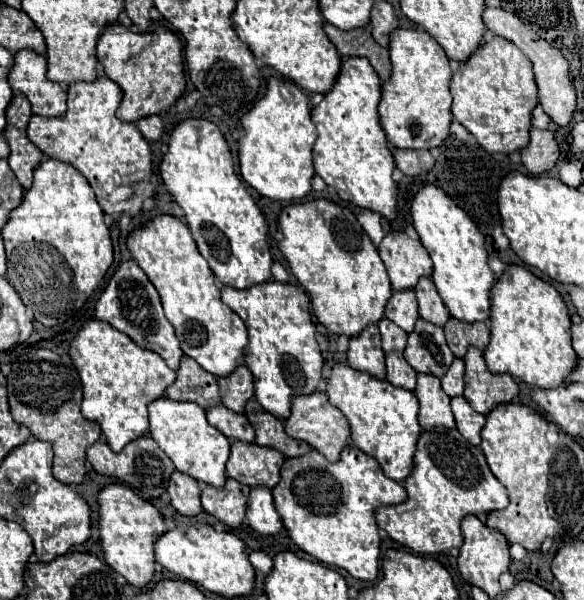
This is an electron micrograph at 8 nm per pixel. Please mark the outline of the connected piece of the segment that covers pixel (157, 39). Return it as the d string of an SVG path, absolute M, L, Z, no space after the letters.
M122 24L106 28L98 42L98 62L104 74L124 92L124 102L118 108L118 116L124 122L138 122L140 118L168 112L186 90L182 40L164 26L146 34L134 34Z

